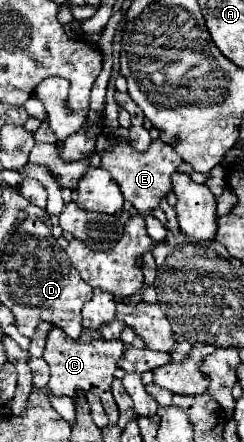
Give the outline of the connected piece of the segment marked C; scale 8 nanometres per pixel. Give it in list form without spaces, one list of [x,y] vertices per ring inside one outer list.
[[[52,328],[48,334],[46,350],[44,350],[44,360],[50,366],[50,382],[48,388],[54,396],[70,396],[80,392],[92,392],[102,400],[102,406],[108,416],[108,424],[114,426],[118,422],[118,408],[110,392],[110,384],[114,380],[114,372],[118,368],[118,358],[124,352],[124,342],[122,340],[104,340],[100,332],[88,332],[84,330],[80,340],[68,338],[60,328]]]

